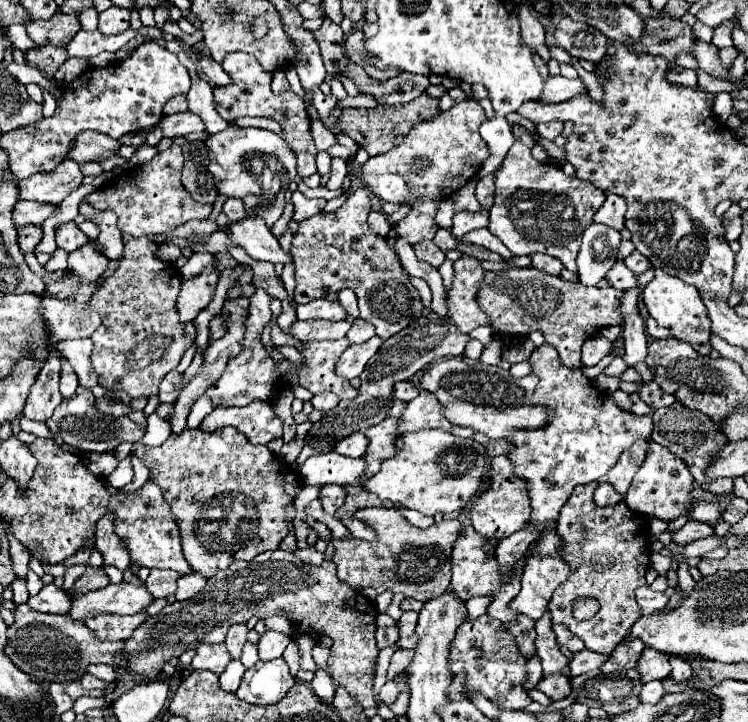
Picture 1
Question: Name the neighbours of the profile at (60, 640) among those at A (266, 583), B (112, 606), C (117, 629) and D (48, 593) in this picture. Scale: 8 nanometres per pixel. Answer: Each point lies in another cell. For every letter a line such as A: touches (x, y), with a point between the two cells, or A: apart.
A: touches (124, 654)
B: touches (75, 619)
C: touches (99, 636)
D: touches (44, 612)

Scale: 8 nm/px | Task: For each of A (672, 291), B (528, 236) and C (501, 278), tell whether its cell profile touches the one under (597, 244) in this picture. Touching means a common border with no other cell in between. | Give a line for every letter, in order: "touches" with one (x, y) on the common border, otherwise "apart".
A: apart
B: touches (579, 247)
C: touches (586, 284)

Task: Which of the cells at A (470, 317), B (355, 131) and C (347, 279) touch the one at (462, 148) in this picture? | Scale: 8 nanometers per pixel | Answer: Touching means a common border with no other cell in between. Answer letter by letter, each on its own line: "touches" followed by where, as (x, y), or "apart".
A: apart
B: touches (406, 135)
C: touches (369, 191)

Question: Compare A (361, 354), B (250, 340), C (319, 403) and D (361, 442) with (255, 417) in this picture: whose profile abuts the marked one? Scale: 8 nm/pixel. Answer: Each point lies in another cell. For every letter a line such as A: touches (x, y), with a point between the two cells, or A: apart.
A: apart
B: touches (244, 405)
C: apart
D: apart

